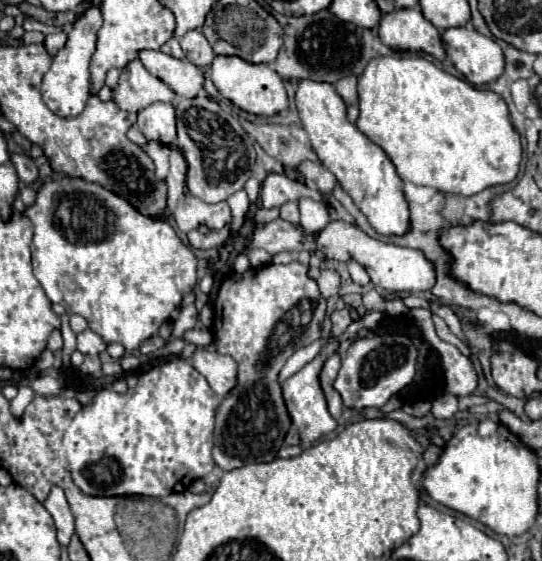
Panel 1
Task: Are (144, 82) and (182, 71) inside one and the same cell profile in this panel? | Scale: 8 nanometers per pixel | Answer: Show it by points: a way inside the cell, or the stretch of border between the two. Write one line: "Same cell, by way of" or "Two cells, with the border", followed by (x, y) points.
Two cells, with the border (138, 58), (153, 76), (168, 84), (173, 89), (173, 92), (178, 94), (178, 98)

